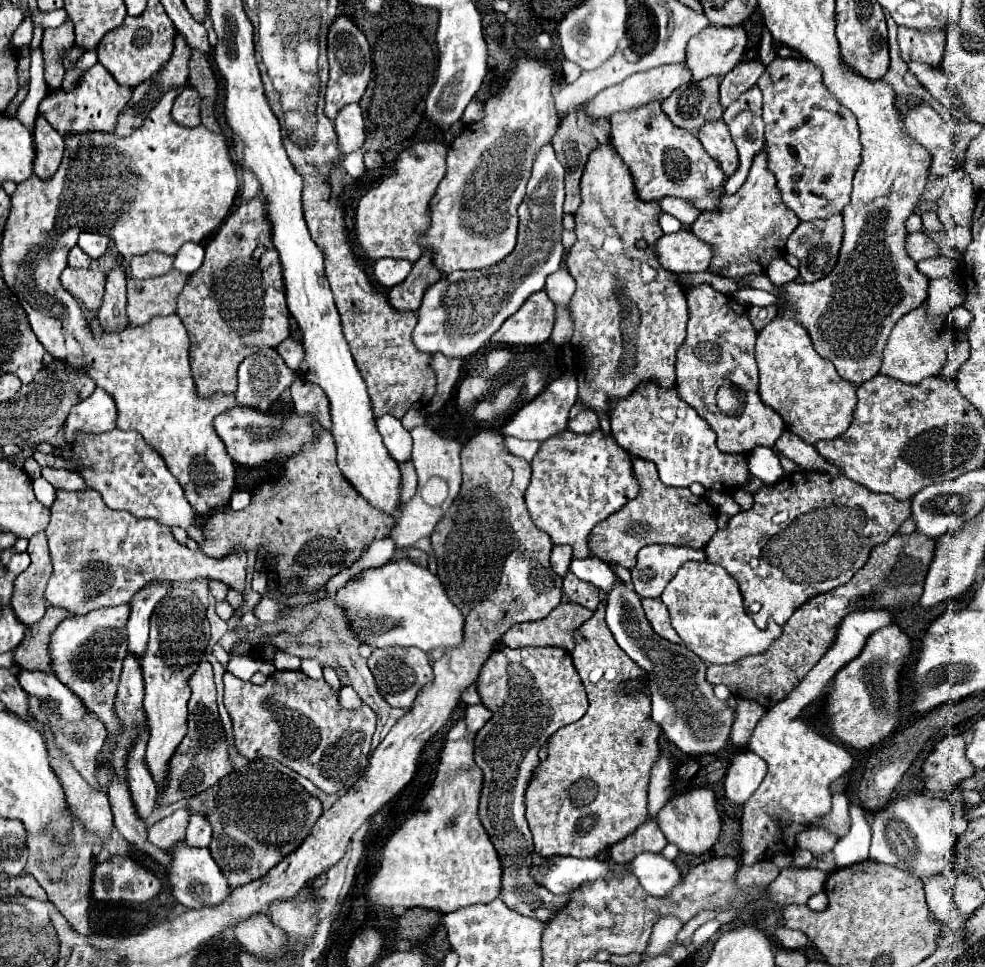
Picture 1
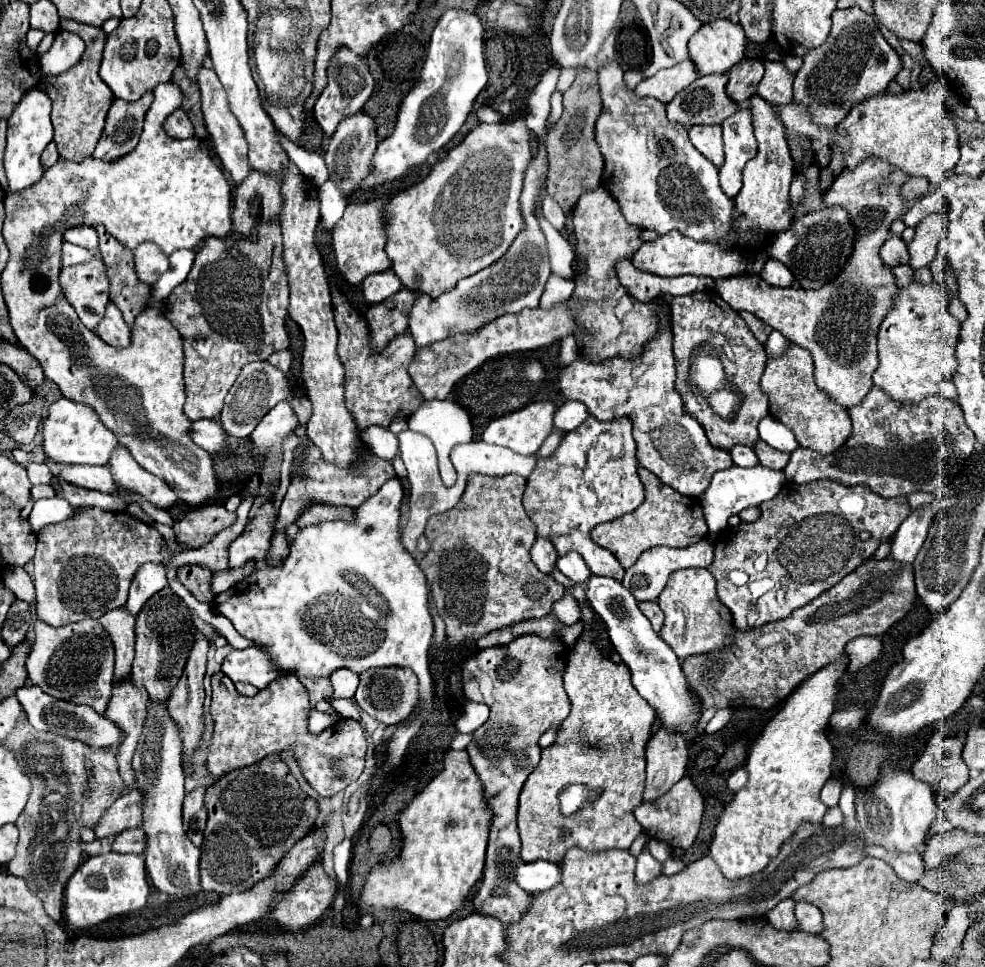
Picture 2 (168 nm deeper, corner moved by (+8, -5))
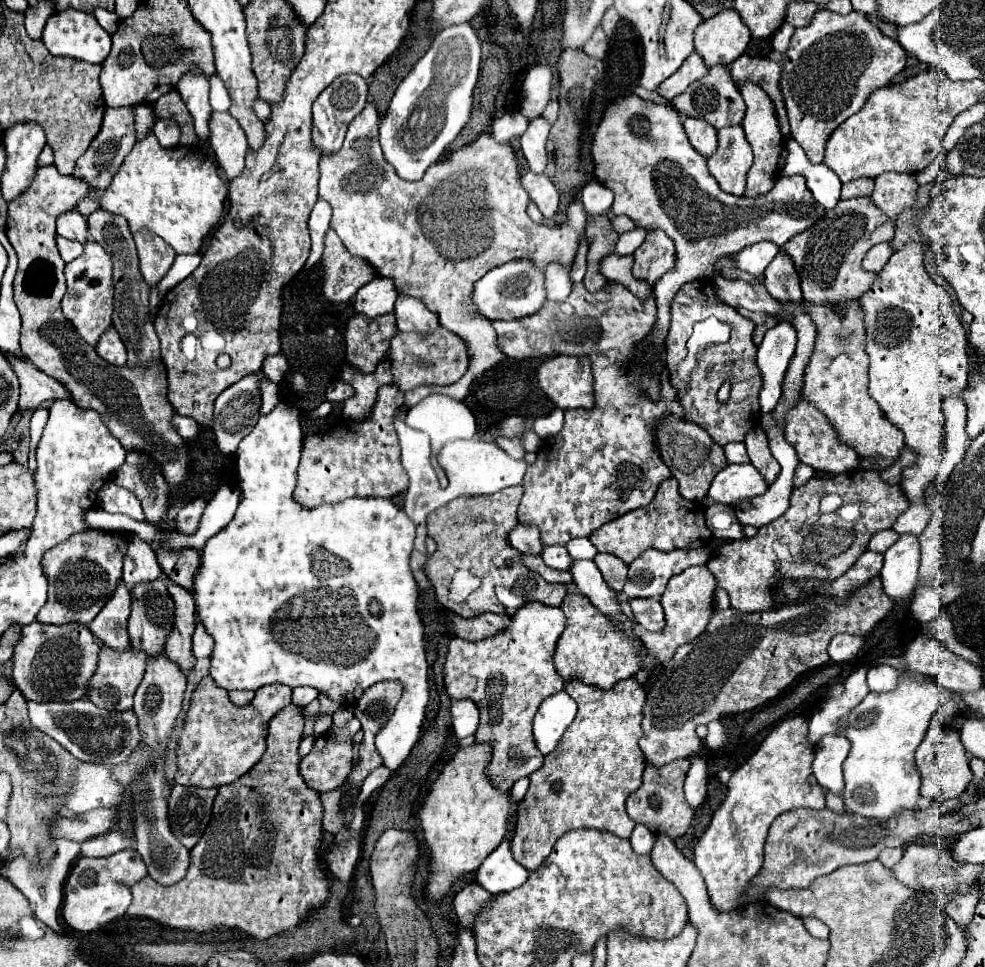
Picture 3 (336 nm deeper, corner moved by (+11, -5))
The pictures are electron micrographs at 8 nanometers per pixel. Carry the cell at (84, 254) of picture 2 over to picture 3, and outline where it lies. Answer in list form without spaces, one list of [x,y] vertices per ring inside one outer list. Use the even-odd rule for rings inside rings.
[[[57,235],[57,247],[59,247],[59,253],[63,257],[65,263],[77,259],[81,253],[83,253],[83,245],[79,241],[73,241],[73,239],[65,239],[61,235]]]

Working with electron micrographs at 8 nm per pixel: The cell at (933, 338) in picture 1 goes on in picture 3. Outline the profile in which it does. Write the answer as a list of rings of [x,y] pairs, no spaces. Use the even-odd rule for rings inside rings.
[[[909,243],[893,253],[887,265],[877,273],[873,287],[859,297],[859,303],[863,307],[865,351],[869,355],[869,395],[879,403],[887,419],[905,433],[905,445],[915,453],[915,465],[905,467],[901,473],[901,489],[911,503],[919,503],[925,487],[935,481],[939,465],[945,459],[947,433],[943,401],[947,397],[959,397],[967,387],[969,361],[965,351],[965,329],[953,311],[951,295],[925,273],[921,243]]]

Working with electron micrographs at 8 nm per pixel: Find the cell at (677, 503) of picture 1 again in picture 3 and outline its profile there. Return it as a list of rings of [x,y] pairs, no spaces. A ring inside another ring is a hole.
[[[671,477],[661,483],[649,507],[629,511],[627,515],[617,517],[615,521],[609,521],[607,525],[599,527],[589,539],[599,553],[611,553],[623,559],[625,563],[631,563],[639,553],[643,553],[649,547],[655,547],[659,551],[705,547],[711,539],[711,531],[705,525],[703,505],[685,501],[677,491],[677,481]]]

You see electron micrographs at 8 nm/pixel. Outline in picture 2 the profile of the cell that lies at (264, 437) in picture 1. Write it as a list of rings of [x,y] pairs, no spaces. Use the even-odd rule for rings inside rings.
[[[218,419],[194,421],[192,427],[190,427],[190,435],[210,455],[220,453],[220,451],[224,451],[230,445],[228,443],[228,435],[224,435],[224,429],[220,427]]]

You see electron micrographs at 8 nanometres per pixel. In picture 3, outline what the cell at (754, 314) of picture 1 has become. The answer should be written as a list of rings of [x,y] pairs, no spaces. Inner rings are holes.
[[[739,309],[739,313],[745,315],[747,319],[751,319],[751,321],[755,323],[755,333],[753,333],[753,343],[755,343],[755,345],[761,343],[761,339],[763,339],[763,335],[765,335],[767,329],[771,329],[773,325],[779,323],[779,317],[775,317],[775,315],[753,313],[753,311],[745,311],[745,309]]]

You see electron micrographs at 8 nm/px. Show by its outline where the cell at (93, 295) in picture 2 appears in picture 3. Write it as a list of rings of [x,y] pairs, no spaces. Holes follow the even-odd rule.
[[[87,241],[83,255],[77,257],[73,263],[65,265],[67,291],[61,301],[61,309],[63,309],[63,315],[73,323],[81,339],[91,347],[95,347],[101,335],[111,327],[113,291],[115,291],[111,267],[113,267],[111,255],[97,241]]]

